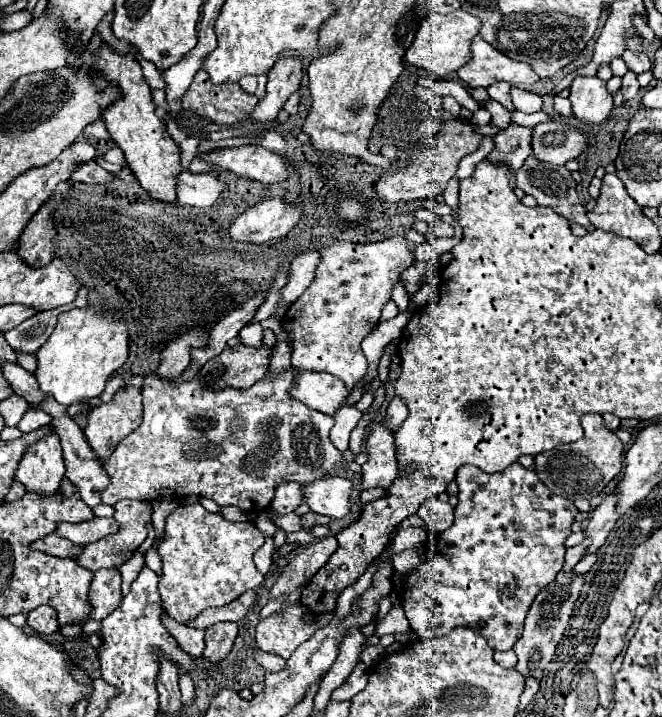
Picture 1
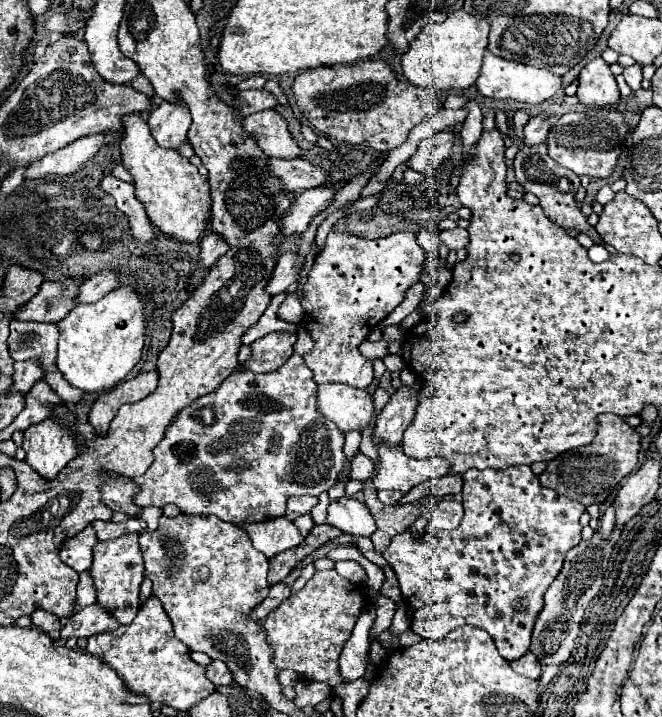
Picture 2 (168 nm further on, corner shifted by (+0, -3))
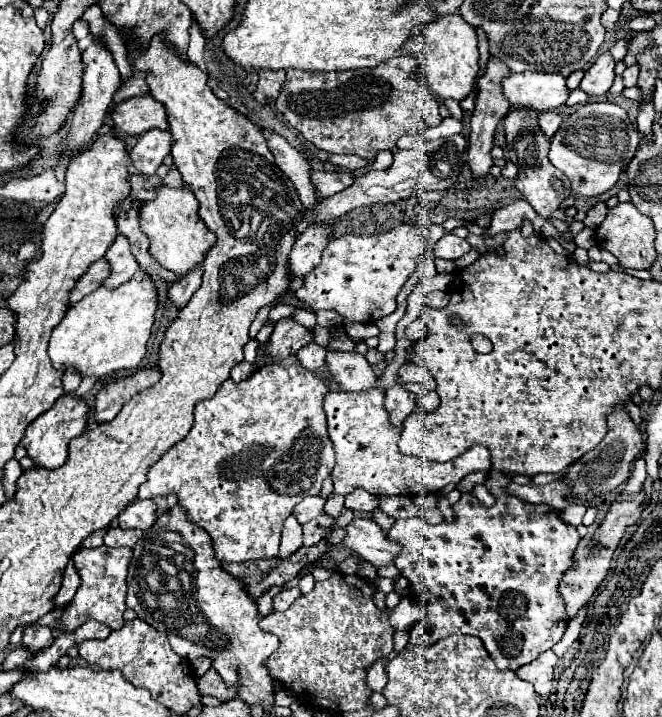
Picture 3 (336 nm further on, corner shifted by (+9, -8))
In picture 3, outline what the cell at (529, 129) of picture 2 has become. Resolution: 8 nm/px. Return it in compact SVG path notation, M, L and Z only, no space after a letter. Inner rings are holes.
M553 111L543 113L543 115L539 117L539 125L541 125L545 137L553 137L555 131L559 129L561 121L563 121L563 115L559 115L559 113L553 113Z

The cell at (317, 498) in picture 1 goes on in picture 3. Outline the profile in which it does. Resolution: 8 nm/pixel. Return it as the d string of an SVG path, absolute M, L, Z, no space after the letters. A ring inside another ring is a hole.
M353 519L353 523L347 527L343 545L361 555L375 569L393 565L401 551L401 545L397 541L389 541L387 533L371 519Z

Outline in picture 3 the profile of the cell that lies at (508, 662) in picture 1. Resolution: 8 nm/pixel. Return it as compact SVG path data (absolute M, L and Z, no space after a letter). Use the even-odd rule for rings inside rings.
M553 651L543 653L529 665L523 665L517 669L517 675L525 681L529 681L539 695L549 695L553 689L553 677L555 677L555 667L559 663L559 657Z

